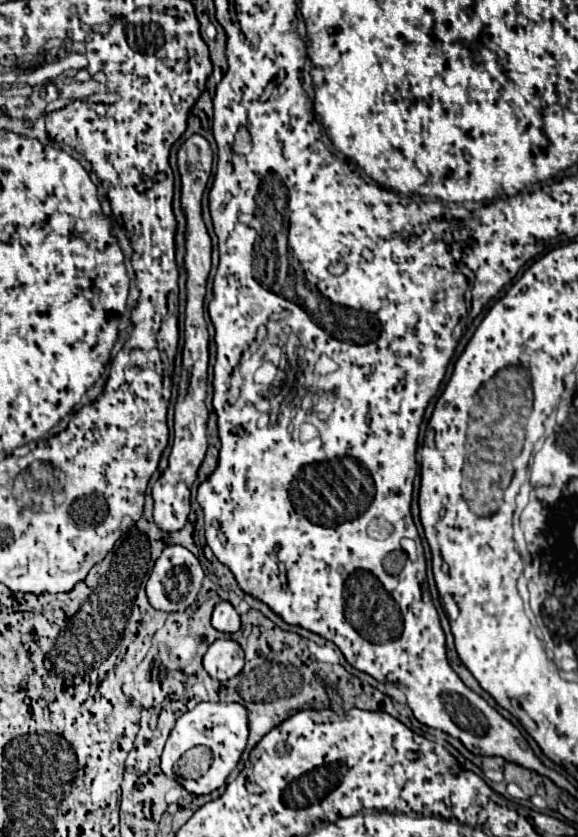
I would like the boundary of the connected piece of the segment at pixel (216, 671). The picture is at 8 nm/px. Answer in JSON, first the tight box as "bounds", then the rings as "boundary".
{"bounds":[204,639,244,681],"boundary":[[[216,639],[204,655],[204,669],[218,681],[228,681],[230,677],[238,675],[242,667],[244,651],[232,639]]]}

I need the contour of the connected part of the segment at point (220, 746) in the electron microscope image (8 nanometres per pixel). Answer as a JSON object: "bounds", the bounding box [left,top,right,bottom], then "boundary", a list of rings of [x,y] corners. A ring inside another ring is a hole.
{"bounds":[162,701,248,795],"boundary":[[[202,701],[198,703],[194,709],[186,711],[174,725],[174,729],[170,731],[170,737],[164,745],[164,753],[162,753],[162,771],[172,777],[178,779],[178,775],[174,775],[172,767],[174,763],[180,759],[180,755],[184,751],[188,751],[190,747],[196,745],[206,745],[212,749],[214,753],[214,761],[208,769],[208,773],[196,781],[180,781],[190,793],[194,795],[208,795],[214,789],[218,789],[220,785],[226,783],[226,777],[234,771],[234,767],[240,761],[240,755],[246,747],[248,741],[248,713],[244,709],[244,705],[240,703],[210,703],[210,701]]]}

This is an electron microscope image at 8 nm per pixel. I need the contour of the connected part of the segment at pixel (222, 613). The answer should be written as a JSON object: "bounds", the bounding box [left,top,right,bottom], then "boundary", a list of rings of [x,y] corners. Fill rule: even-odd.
{"bounds":[212,601,240,633],"boundary":[[[220,601],[212,613],[212,625],[222,633],[234,633],[240,629],[240,615],[228,601]]]}

